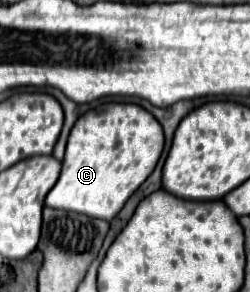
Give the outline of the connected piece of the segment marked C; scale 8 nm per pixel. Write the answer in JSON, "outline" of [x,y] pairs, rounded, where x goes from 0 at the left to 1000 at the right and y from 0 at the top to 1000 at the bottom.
{"outline":[[[416,353],[344,380],[280,449],[256,579],[232,627],[184,668],[184,709],[344,729],[448,757],[512,675],[616,586],[656,510],[656,455],[632,414],[536,353]]]}

